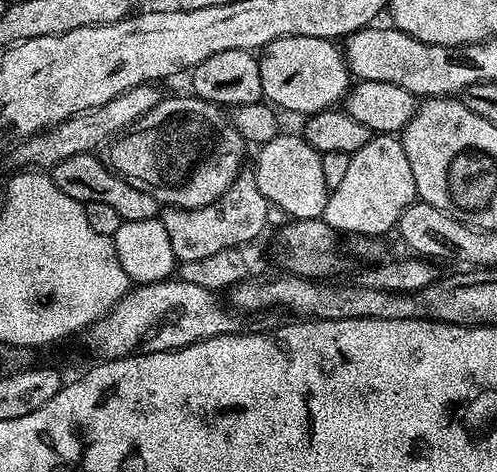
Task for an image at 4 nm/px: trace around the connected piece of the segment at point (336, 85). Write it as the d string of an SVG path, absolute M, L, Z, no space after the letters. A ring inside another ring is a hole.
M281 37L262 48L258 56L261 69L263 99L280 112L299 111L303 107L303 91L346 92L352 86L353 76L347 69L347 60L340 44L321 37Z

